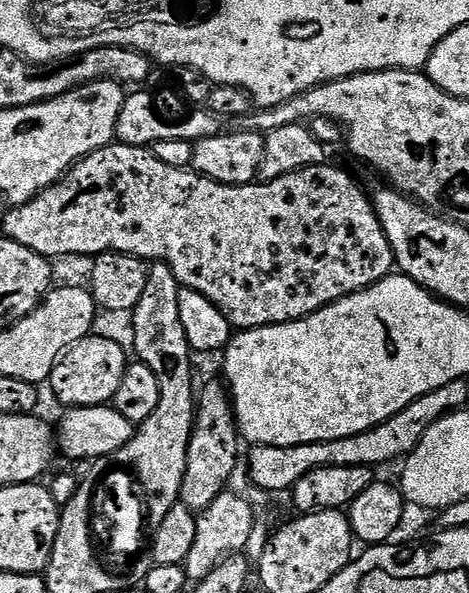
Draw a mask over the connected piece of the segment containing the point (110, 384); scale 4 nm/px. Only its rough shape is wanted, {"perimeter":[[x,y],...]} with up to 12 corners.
{"perimeter":[[90,334],[58,360],[48,387],[65,406],[109,404],[127,367]]}

